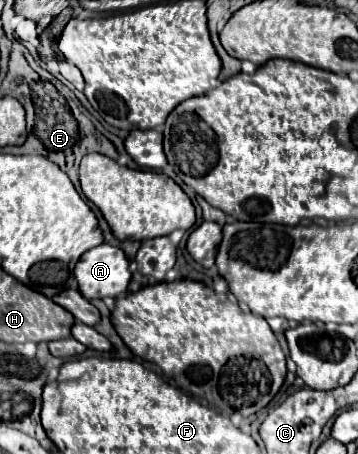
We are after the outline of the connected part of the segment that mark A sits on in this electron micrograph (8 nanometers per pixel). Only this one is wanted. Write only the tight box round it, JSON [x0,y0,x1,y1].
[73,243,131,299]

